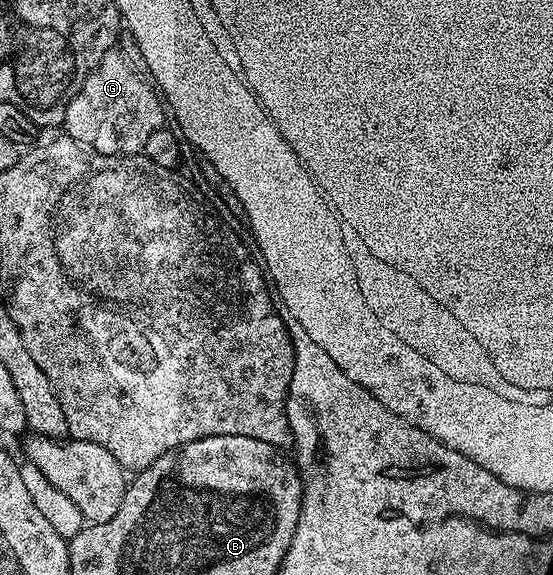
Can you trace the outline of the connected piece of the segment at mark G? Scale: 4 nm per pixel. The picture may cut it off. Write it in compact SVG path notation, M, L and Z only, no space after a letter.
M120 51L108 52L100 59L88 79L84 79L78 94L68 103L65 136L97 153L138 155L145 150L150 136L163 128L164 101L155 86L130 65L133 64Z

